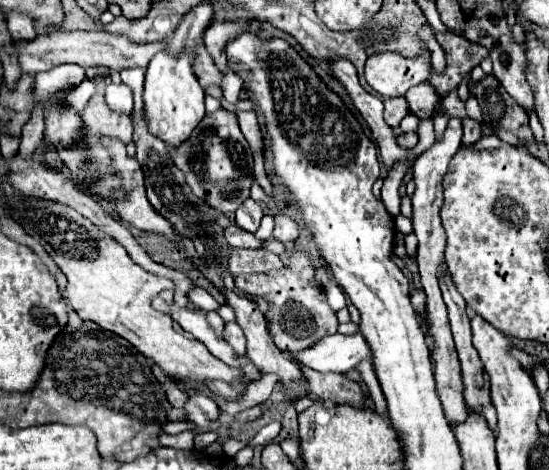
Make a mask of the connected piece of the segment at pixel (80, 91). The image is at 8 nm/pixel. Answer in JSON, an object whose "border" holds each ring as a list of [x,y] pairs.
{"border":[[[83,81],[81,85],[71,89],[71,93],[67,95],[67,105],[83,111],[89,99],[93,97],[93,93],[95,93],[95,81]]]}

